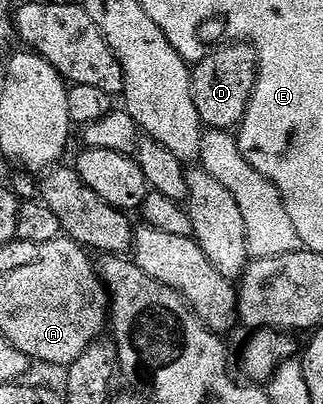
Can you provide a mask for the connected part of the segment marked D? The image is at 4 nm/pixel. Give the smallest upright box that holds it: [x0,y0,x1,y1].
[191,42,259,130]

